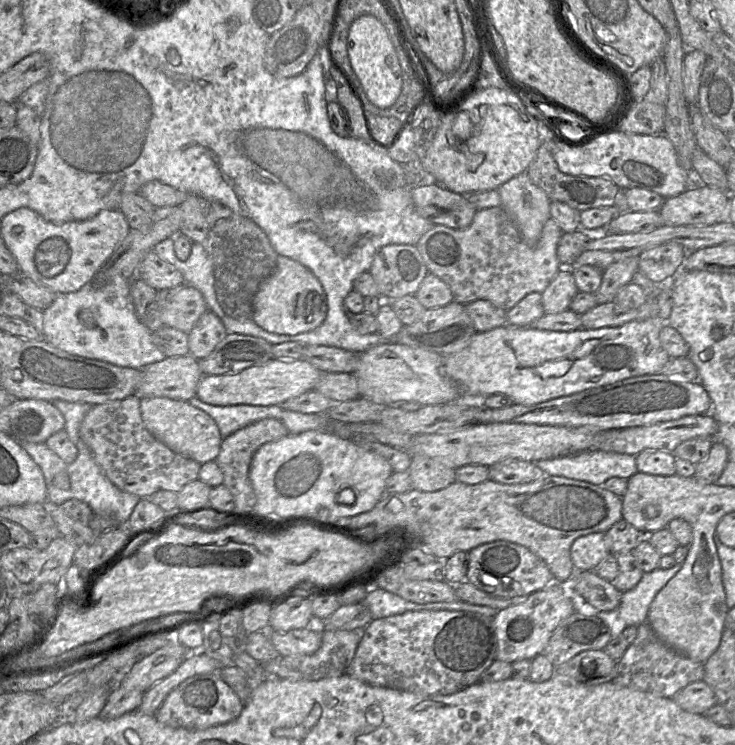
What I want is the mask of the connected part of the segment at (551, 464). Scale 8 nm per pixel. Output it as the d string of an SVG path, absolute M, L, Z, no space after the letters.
M586 450L534 463L545 475L563 476L594 485L602 485L612 477L629 479L638 471L636 456L602 450Z

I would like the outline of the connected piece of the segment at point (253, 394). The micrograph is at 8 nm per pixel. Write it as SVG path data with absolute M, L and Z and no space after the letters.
M271 359L268 362L249 367L236 374L204 375L200 380L196 397L215 406L255 405L273 406L314 390L322 372L303 359Z

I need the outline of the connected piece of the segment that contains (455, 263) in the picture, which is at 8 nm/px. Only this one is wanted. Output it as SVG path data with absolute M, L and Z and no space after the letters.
M496 206L477 210L471 224L464 229L433 225L415 246L428 272L448 285L455 302L466 305L475 300L488 300L495 306L508 311L527 294L542 293L562 268L557 258L557 245L562 234L557 222L550 218L546 221L537 244L530 247L521 238L510 214L502 206Z

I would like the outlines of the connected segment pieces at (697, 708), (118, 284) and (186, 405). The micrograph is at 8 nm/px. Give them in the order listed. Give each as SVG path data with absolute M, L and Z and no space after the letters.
M703 680L688 684L673 699L683 710L699 715L717 703L713 690Z
M121 276L97 287L93 280L80 290L57 294L52 304L43 311L42 337L52 346L74 356L101 360L113 365L143 369L149 364L163 360L166 355L152 342L151 332L137 317L130 296L130 282Z
M144 397L140 399L140 412L146 430L173 452L200 464L217 458L222 437L216 422L206 412L195 408L188 401Z

